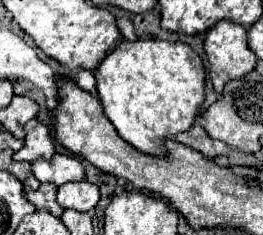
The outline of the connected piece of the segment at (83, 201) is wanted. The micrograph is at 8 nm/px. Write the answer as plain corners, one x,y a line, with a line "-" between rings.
87,180
81,182
67,182
59,186
57,192
57,202
63,208
73,208
79,212
93,210
99,202
99,188

